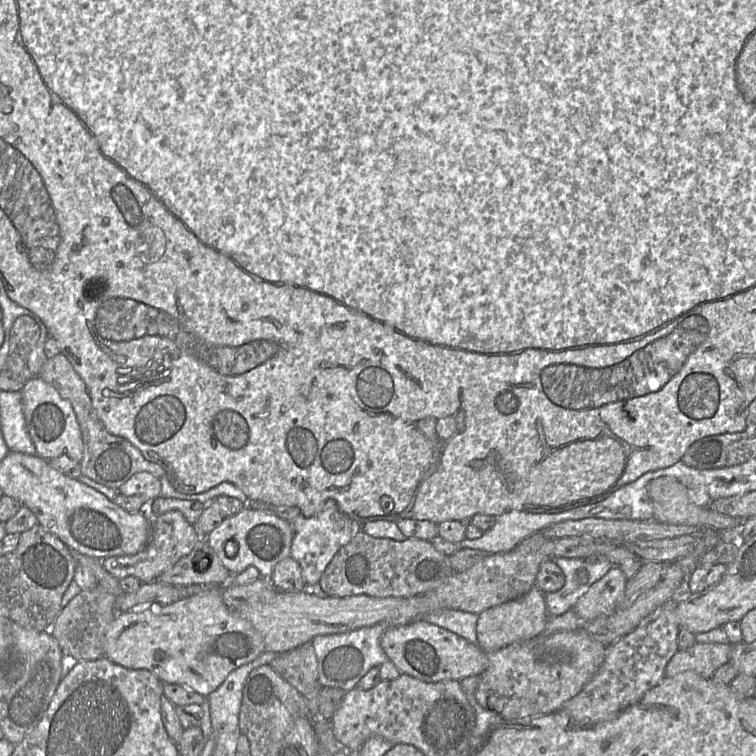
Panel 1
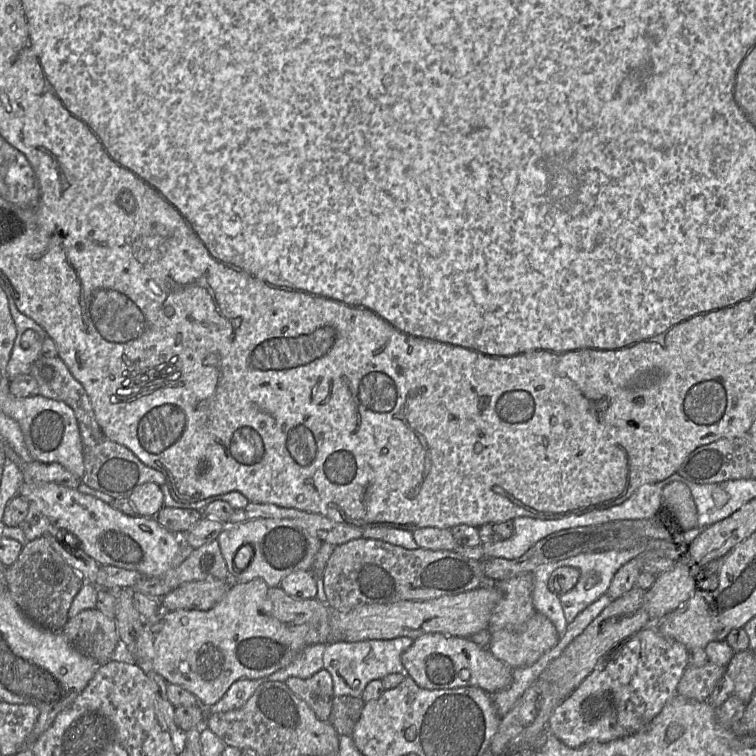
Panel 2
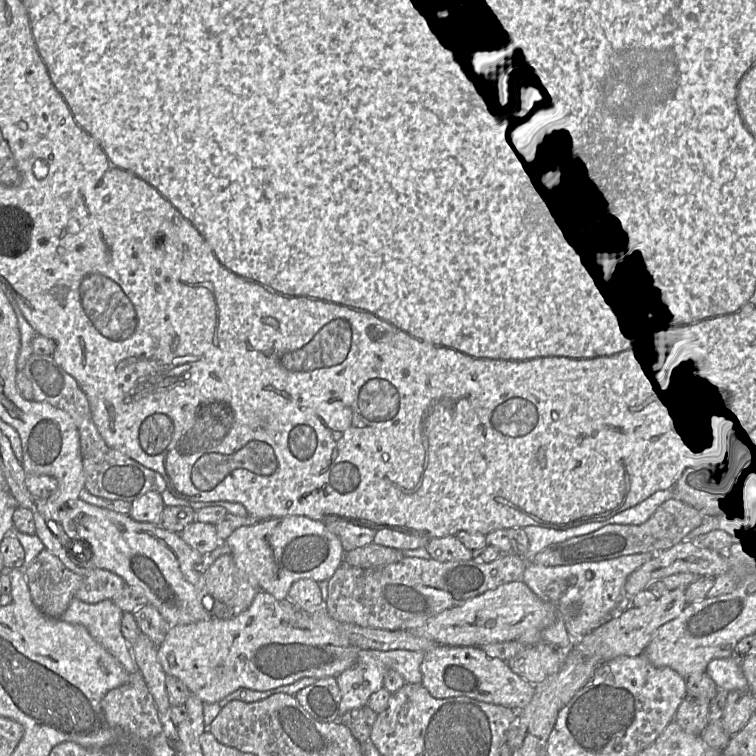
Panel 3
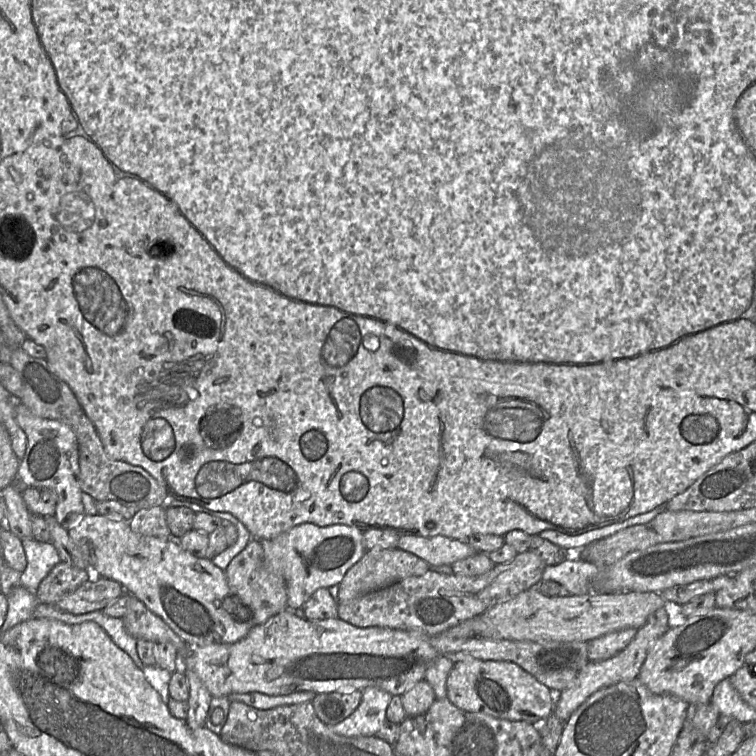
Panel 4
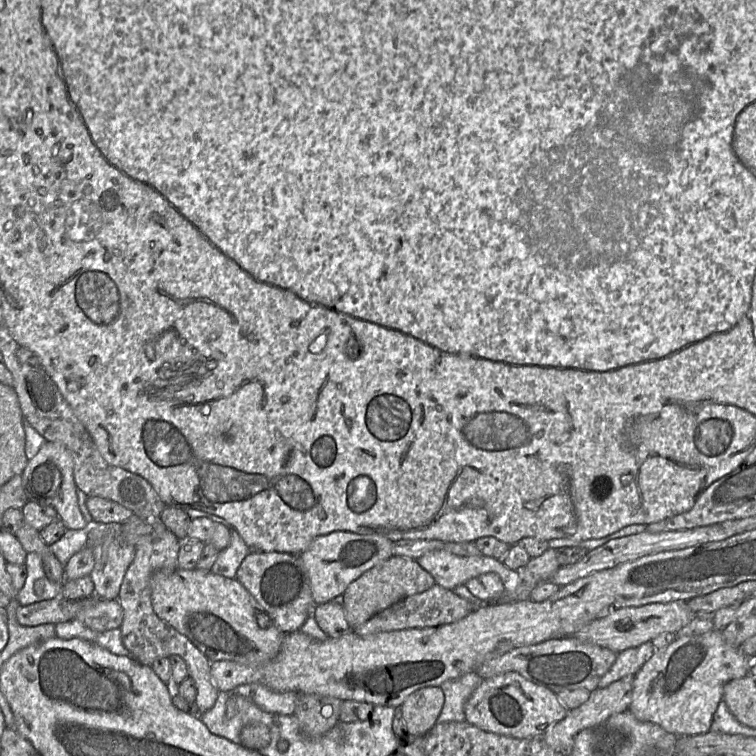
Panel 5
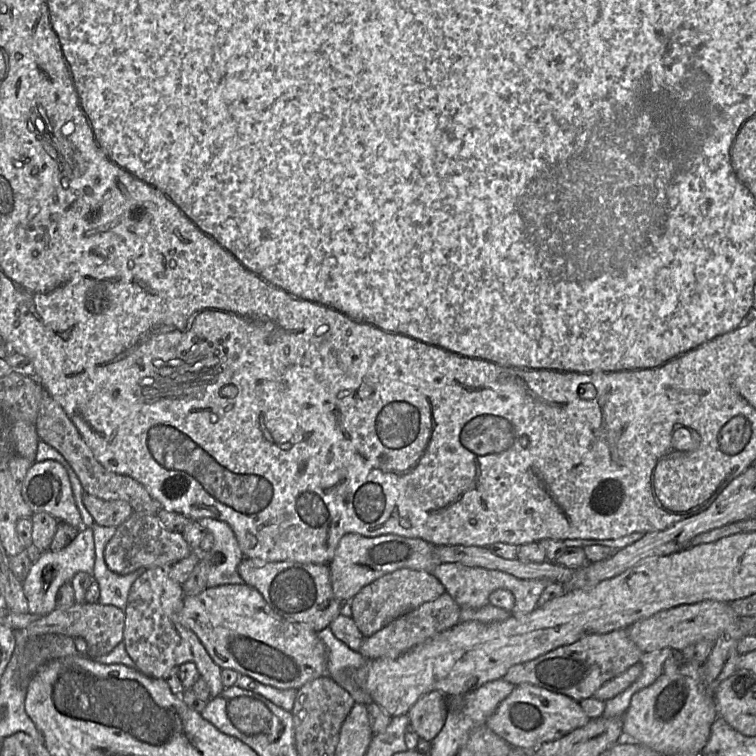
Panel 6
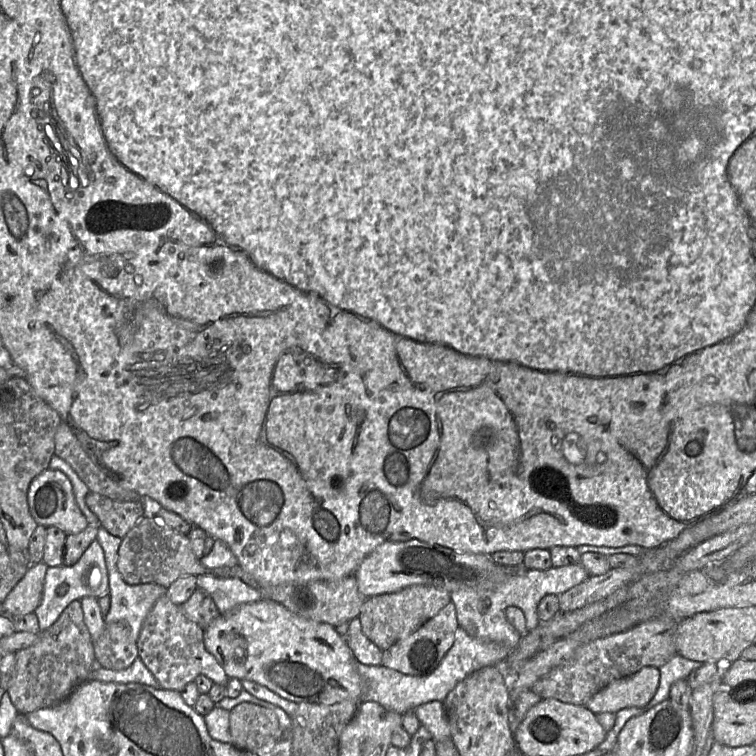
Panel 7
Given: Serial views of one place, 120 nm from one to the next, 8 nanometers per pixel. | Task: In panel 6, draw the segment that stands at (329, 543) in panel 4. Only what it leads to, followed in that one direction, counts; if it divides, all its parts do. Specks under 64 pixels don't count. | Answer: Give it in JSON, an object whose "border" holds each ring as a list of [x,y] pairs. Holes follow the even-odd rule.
{"border":[[[348,533],[341,538],[328,568],[335,597],[342,602],[350,602],[363,587],[388,573],[403,568],[432,573],[440,563],[434,558],[434,545],[420,538],[406,538],[393,534],[364,537]]]}

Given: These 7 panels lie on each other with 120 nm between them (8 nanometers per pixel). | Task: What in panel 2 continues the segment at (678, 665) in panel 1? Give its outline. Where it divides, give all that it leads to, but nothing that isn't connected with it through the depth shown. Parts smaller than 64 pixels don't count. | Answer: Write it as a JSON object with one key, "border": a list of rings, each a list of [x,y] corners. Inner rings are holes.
{"border":[[[709,661],[701,667],[686,667],[677,687],[676,696],[689,700],[705,702],[708,700],[716,684],[725,674],[726,667]]]}

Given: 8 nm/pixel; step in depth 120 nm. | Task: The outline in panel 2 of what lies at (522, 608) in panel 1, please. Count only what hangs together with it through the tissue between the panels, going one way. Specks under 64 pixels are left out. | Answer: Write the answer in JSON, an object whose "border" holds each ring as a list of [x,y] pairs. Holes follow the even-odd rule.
{"border":[[[536,611],[521,629],[491,632],[487,648],[496,658],[514,669],[537,662],[557,645],[559,638],[553,623]]]}

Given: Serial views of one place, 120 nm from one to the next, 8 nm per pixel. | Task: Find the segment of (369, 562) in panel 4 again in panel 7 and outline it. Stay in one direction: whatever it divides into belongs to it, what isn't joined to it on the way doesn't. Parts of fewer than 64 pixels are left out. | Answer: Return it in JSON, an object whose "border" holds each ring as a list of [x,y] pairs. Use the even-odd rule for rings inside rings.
{"border":[[[413,585],[401,591],[368,597],[364,600],[358,619],[363,634],[381,651],[418,630],[451,601],[450,593],[426,585]]]}

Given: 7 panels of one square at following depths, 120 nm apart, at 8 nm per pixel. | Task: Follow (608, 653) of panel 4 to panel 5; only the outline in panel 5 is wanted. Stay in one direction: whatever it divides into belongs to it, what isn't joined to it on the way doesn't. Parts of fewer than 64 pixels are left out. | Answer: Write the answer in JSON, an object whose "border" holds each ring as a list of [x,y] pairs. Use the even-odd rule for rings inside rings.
{"border":[[[647,642],[617,653],[614,664],[600,681],[600,687],[627,676],[635,676],[655,652],[656,648],[651,642]]]}

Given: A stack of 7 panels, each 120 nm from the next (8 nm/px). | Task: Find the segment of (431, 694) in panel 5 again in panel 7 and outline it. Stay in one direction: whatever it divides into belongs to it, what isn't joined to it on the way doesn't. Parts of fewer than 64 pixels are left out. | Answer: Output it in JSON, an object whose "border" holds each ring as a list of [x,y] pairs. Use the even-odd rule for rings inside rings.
{"border":[[[431,701],[412,710],[419,722],[426,728],[436,742],[451,738],[444,702]]]}

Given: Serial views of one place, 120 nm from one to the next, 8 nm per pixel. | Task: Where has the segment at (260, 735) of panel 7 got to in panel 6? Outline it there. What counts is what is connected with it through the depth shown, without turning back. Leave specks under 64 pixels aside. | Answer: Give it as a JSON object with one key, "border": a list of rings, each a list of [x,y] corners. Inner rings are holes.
{"border":[[[248,697],[230,699],[227,703],[227,714],[232,724],[247,735],[267,731],[273,717],[265,704]]]}

